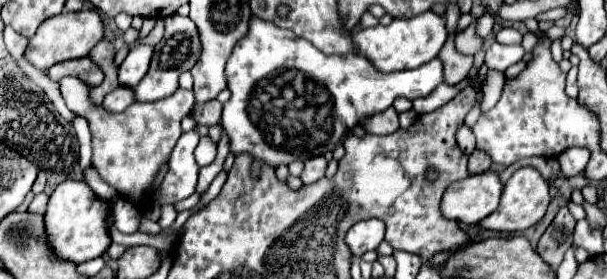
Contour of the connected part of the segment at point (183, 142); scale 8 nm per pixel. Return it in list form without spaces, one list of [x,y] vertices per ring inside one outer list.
[[[195,128],[181,134],[181,138],[177,140],[169,158],[169,170],[155,194],[159,204],[177,204],[179,200],[185,200],[195,192],[199,166],[193,158],[193,150],[197,142],[199,132],[195,132]]]

